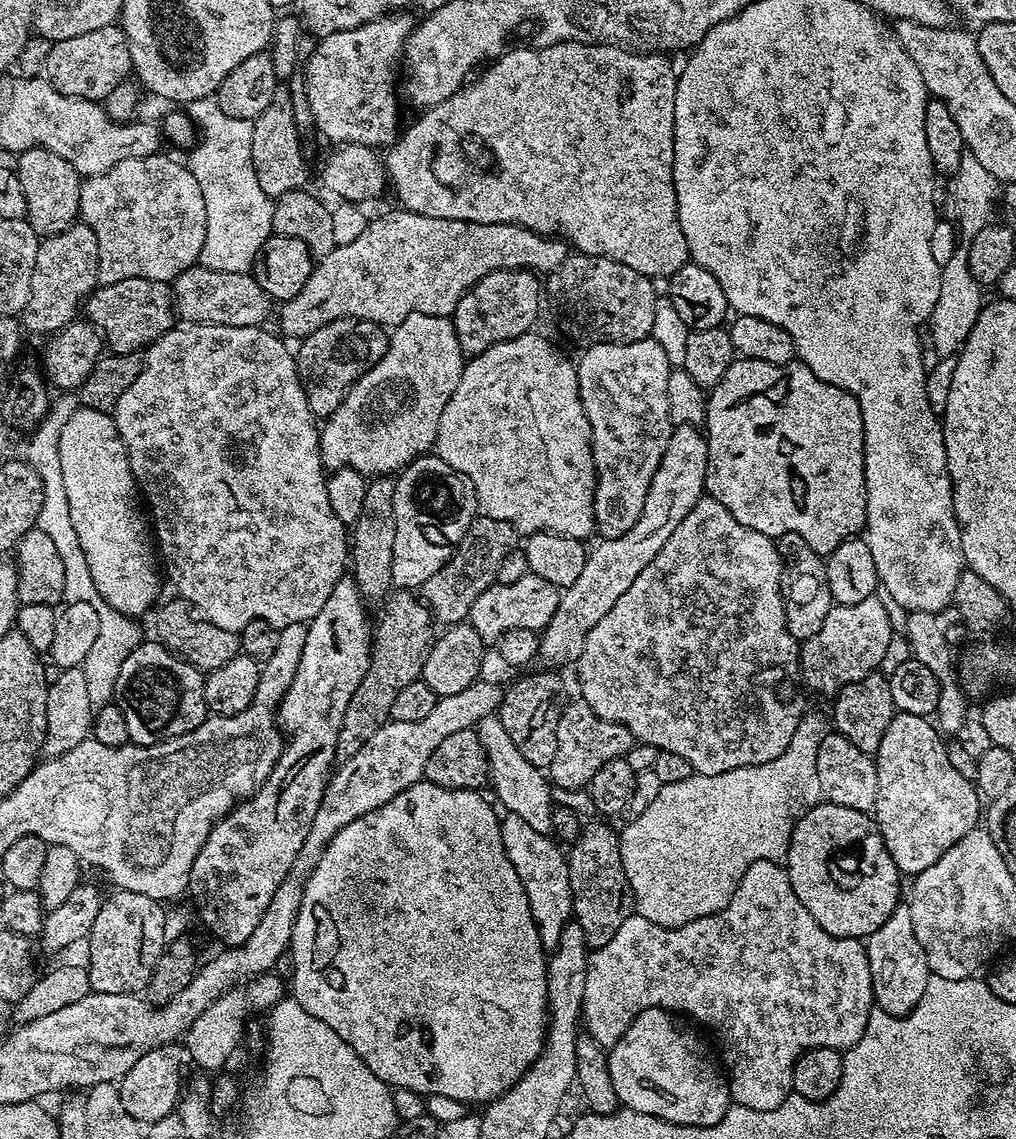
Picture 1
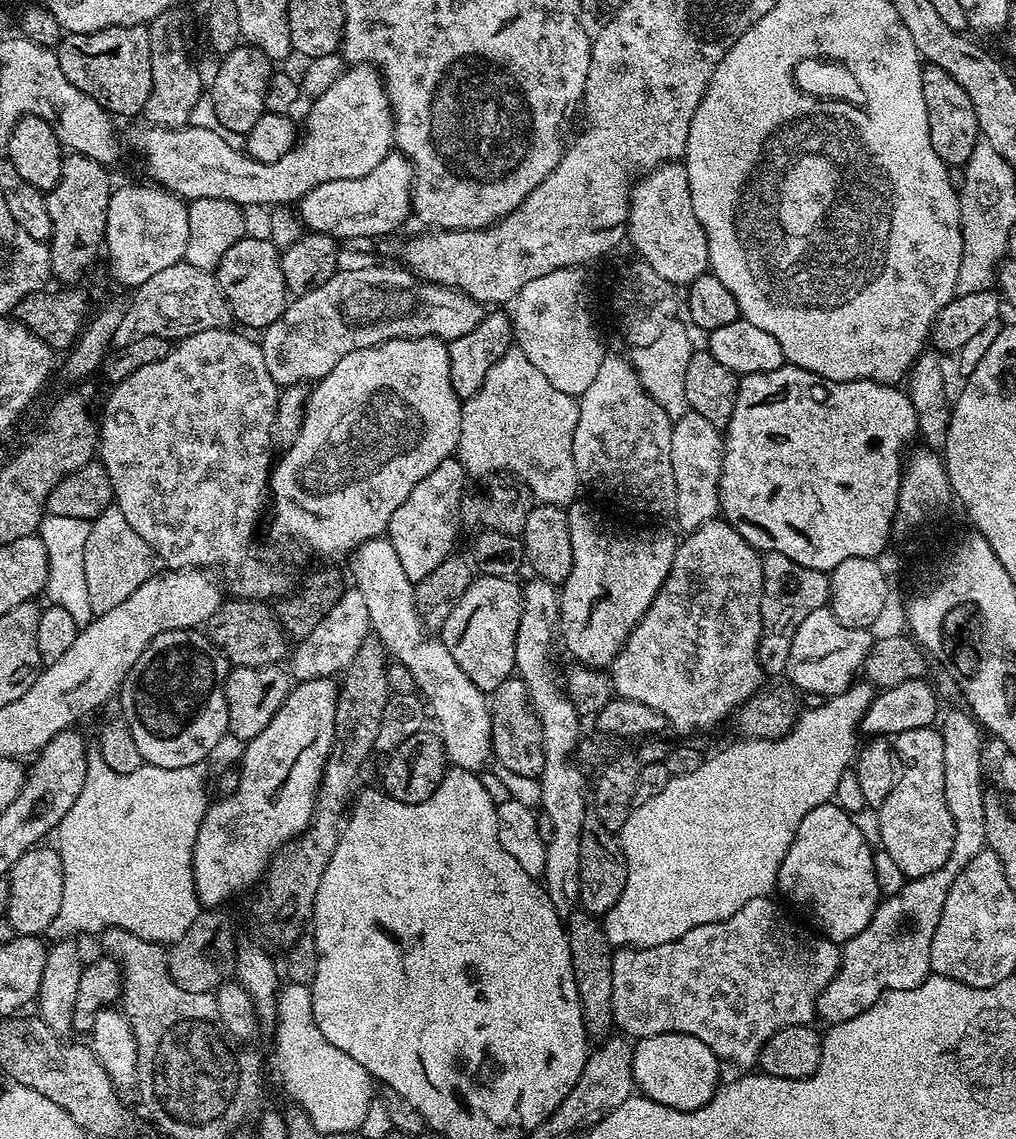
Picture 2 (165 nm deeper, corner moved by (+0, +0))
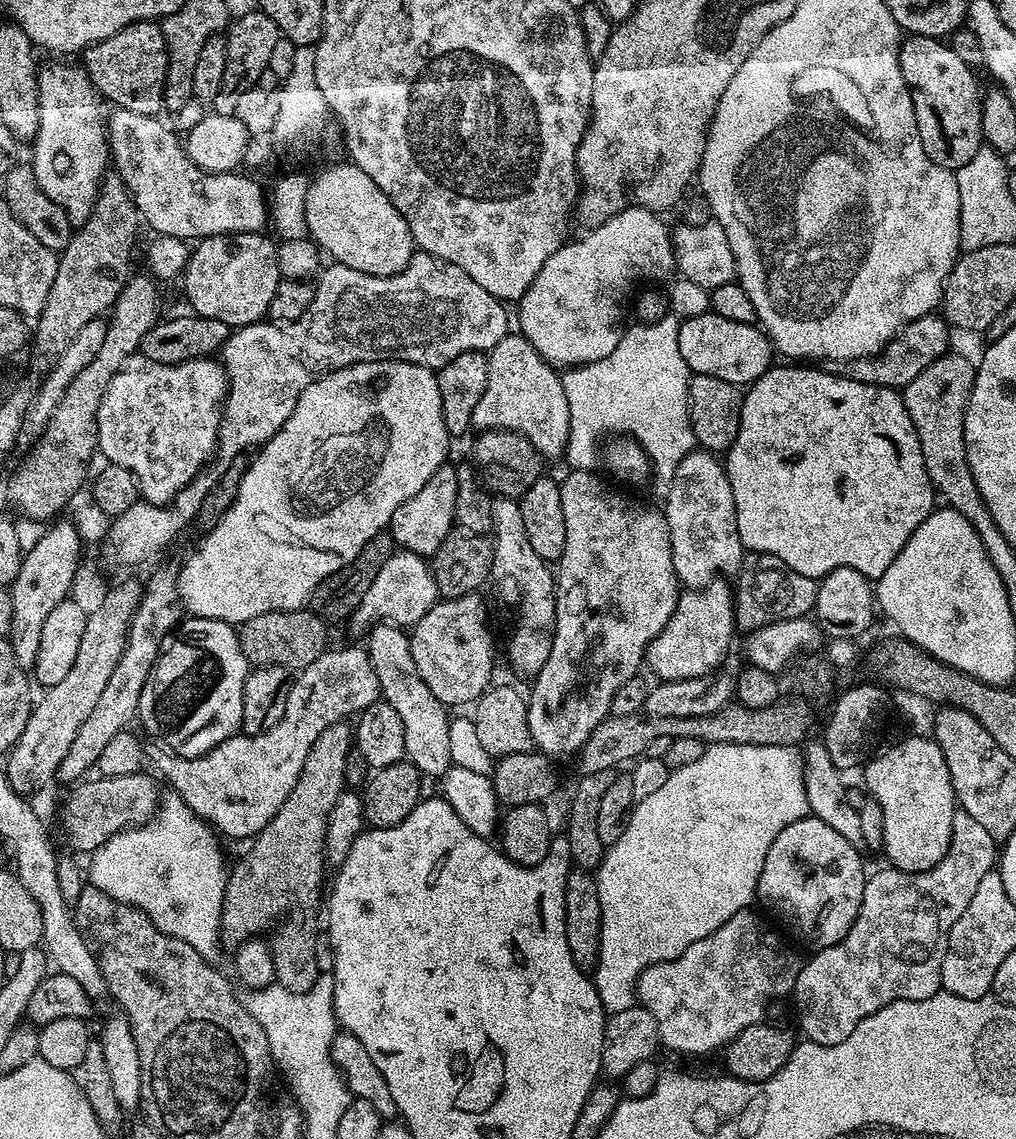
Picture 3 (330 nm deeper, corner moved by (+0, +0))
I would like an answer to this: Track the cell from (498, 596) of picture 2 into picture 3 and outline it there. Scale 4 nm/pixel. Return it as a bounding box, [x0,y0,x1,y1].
[410,592,496,706]

